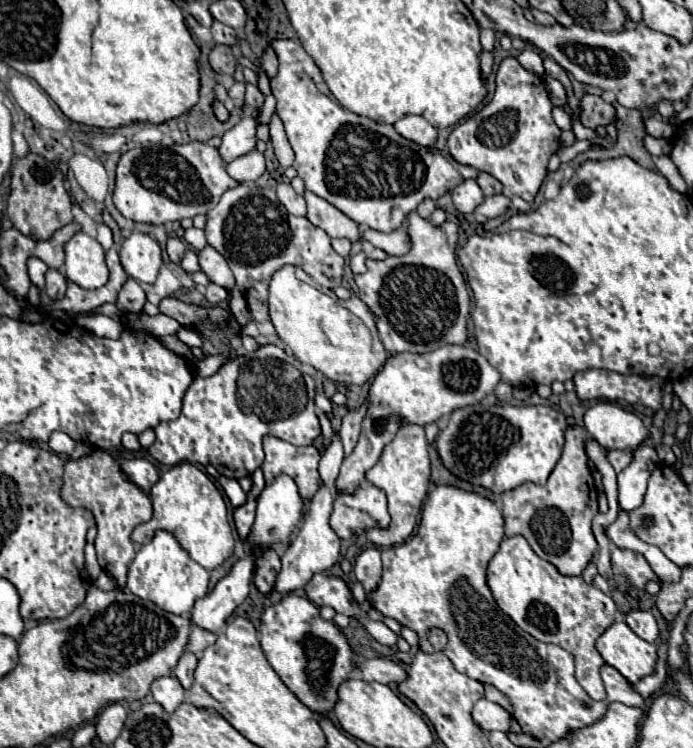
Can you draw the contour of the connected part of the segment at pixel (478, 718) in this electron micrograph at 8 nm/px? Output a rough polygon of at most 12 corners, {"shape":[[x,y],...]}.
{"shape":[[481,698],[473,720],[485,732],[507,730],[511,714]]}

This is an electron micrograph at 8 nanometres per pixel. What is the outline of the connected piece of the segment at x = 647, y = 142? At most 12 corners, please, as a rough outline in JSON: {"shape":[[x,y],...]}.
{"shape":[[643,136],[643,146],[653,158],[671,152],[671,140]]}

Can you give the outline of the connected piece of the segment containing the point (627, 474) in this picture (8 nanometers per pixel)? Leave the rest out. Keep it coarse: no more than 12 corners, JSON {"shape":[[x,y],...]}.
{"shape":[[651,444],[633,452],[617,474],[619,506],[643,502],[649,474],[659,466]]}

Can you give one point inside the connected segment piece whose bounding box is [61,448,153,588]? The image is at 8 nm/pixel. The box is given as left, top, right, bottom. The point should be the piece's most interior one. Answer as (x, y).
(96, 482)

